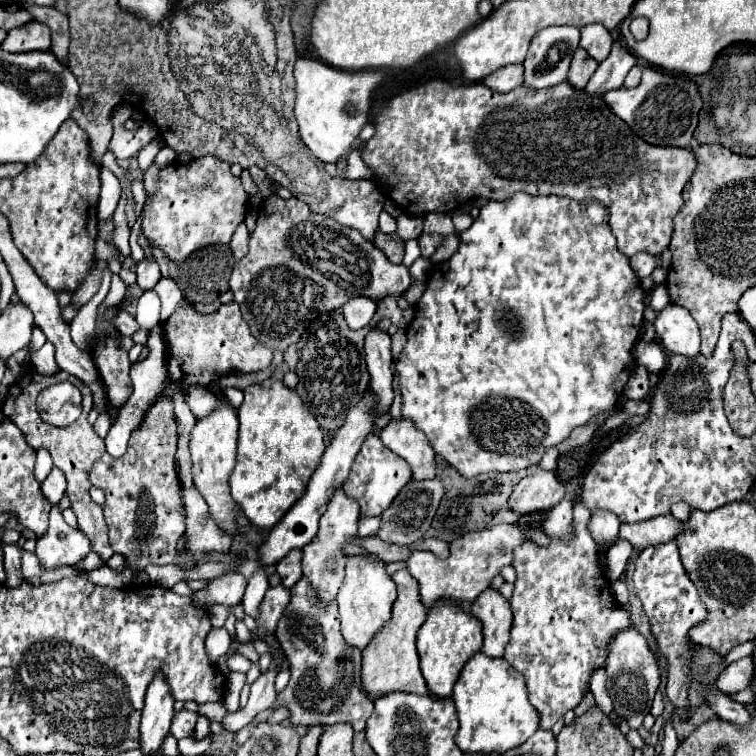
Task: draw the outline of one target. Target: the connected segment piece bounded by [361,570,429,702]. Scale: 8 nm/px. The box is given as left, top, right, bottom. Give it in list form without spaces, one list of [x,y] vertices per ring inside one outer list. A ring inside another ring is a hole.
[[[399,570],[393,574],[393,580],[397,584],[397,600],[391,610],[391,620],[385,624],[385,630],[373,638],[373,646],[367,646],[363,650],[363,664],[361,664],[361,686],[369,694],[369,698],[375,702],[381,698],[381,694],[393,694],[397,690],[405,694],[421,694],[427,696],[427,684],[419,670],[419,656],[415,648],[415,634],[419,626],[427,618],[427,610],[419,598],[419,586],[415,578],[407,570]]]

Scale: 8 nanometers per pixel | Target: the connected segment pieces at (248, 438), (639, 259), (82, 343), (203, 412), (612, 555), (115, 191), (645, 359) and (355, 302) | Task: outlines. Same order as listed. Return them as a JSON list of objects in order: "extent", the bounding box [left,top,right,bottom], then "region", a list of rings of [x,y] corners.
[{"extent":[229,378,325,530],"region":[[[277,378],[245,388],[245,400],[237,414],[239,448],[237,466],[229,478],[231,496],[257,528],[269,530],[305,494],[309,478],[325,452],[323,430],[299,394]]]},{"extent":[629,254,657,280],"region":[[[635,254],[635,256],[631,256],[629,264],[631,264],[633,272],[637,274],[637,278],[639,278],[639,280],[645,280],[645,278],[649,278],[651,272],[655,270],[657,258],[655,258],[655,256],[649,256],[649,254]]]},{"extent":[71,270,112,350],"region":[[[107,270],[103,276],[99,291],[75,316],[75,320],[71,322],[71,336],[73,342],[79,346],[79,350],[91,350],[93,348],[93,336],[95,336],[95,314],[97,314],[97,306],[105,300],[110,285],[112,272]]]},{"extent":[183,388,219,420],"region":[[[193,388],[193,390],[185,392],[183,398],[185,398],[185,402],[189,404],[189,408],[191,408],[191,412],[193,412],[193,416],[195,416],[197,420],[209,416],[209,412],[211,412],[211,410],[217,406],[217,402],[219,402],[219,398],[217,398],[211,390],[207,390],[207,388]]]},{"extent":[607,540,633,580],"region":[[[617,540],[609,546],[607,564],[611,568],[611,578],[613,580],[617,580],[625,572],[627,560],[631,558],[631,554],[633,554],[633,546],[629,546],[629,542],[625,542],[625,540]]]},{"extent":[97,168,119,220],"region":[[[101,168],[101,192],[97,204],[97,218],[111,220],[117,200],[119,200],[119,180],[107,168]]]},{"extent":[633,338,667,374],"region":[[[639,338],[639,340],[635,342],[633,356],[635,356],[635,362],[637,362],[637,364],[643,364],[649,372],[655,372],[655,374],[661,372],[661,370],[665,368],[665,364],[667,364],[665,354],[663,354],[661,346],[659,346],[655,340],[645,342],[643,338]]]},{"extent":[343,298,377,330],"region":[[[353,298],[343,306],[343,316],[345,322],[349,324],[349,328],[359,330],[369,326],[371,318],[375,316],[377,310],[377,302],[371,298]]]}]

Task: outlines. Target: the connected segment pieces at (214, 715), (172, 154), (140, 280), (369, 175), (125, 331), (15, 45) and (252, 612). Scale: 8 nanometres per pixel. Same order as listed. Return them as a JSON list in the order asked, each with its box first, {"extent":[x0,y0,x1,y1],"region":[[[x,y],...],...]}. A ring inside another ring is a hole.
[{"extent":[199,700,229,722],"region":[[[219,700],[219,702],[205,702],[205,704],[201,704],[199,714],[205,714],[205,716],[209,716],[211,720],[221,722],[229,712],[225,710],[225,702]]]},{"extent":[155,146,176,168],"region":[[[165,146],[156,156],[155,162],[159,167],[165,168],[175,162],[176,152],[171,148]]]},{"extent":[137,256,161,290],"region":[[[145,256],[139,264],[137,264],[137,284],[141,290],[151,290],[157,280],[161,278],[161,270],[159,264],[153,256]]]},{"extent":[347,150,373,180],"region":[[[353,150],[347,158],[347,178],[351,178],[351,180],[357,180],[357,178],[373,180],[373,170],[369,170],[369,166],[365,166],[365,162],[357,150]]]},{"extent":[113,310,137,336],"region":[[[121,310],[121,312],[115,314],[113,326],[115,326],[115,330],[117,330],[119,334],[123,334],[123,336],[131,336],[133,332],[137,332],[137,322],[135,322],[135,318],[133,318],[127,310]]]},{"extent":[1,22,51,52],"region":[[[29,22],[21,28],[13,28],[7,32],[1,48],[5,52],[35,52],[35,50],[49,50],[51,36],[49,28],[41,22]]]},{"extent":[243,570,269,616],"region":[[[259,570],[259,572],[255,572],[253,574],[253,578],[249,580],[249,584],[247,584],[247,590],[245,590],[245,598],[243,598],[243,608],[245,608],[245,614],[249,614],[249,616],[257,616],[257,610],[259,610],[259,604],[261,604],[261,600],[263,600],[263,594],[265,594],[265,590],[269,588],[269,582],[267,582],[267,576],[265,576],[265,572],[263,570]]]}]

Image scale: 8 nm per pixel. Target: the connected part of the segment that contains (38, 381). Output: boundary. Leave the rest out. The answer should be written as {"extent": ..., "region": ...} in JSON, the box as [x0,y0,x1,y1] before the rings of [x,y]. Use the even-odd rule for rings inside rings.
{"extent":[1,368,113,562],"region":[[[27,368],[27,372],[25,372],[25,374],[11,386],[11,390],[7,392],[7,400],[5,400],[3,408],[1,408],[1,412],[3,412],[5,416],[9,416],[9,418],[19,426],[19,430],[25,434],[27,444],[29,444],[31,448],[35,448],[35,450],[39,450],[39,448],[49,450],[49,454],[51,454],[51,458],[53,458],[53,464],[55,464],[55,466],[65,474],[65,478],[67,478],[67,490],[65,490],[65,494],[69,496],[71,508],[75,510],[75,516],[77,516],[77,522],[79,522],[79,530],[89,536],[91,548],[107,562],[107,560],[113,556],[113,548],[109,546],[109,528],[105,526],[103,508],[97,506],[97,504],[91,500],[91,496],[89,496],[89,490],[91,490],[91,486],[93,486],[93,484],[89,482],[89,470],[93,468],[93,462],[95,462],[97,458],[101,458],[101,454],[105,454],[105,440],[95,434],[93,426],[91,426],[89,420],[87,420],[87,414],[89,414],[91,408],[93,408],[93,394],[91,394],[89,386],[85,386],[85,382],[81,382],[79,378],[73,378],[71,374],[65,374],[63,370],[59,370],[59,372],[53,374],[53,376],[43,376],[43,374],[39,374],[37,370]],[[59,380],[69,380],[69,382],[73,382],[73,384],[81,390],[81,394],[83,394],[83,414],[81,414],[79,420],[73,422],[69,428],[55,428],[55,426],[43,422],[43,420],[39,418],[39,414],[37,414],[37,408],[35,408],[35,398],[37,398],[37,394],[39,394],[45,386],[51,386],[51,384],[55,384],[55,382],[59,382]]]}

